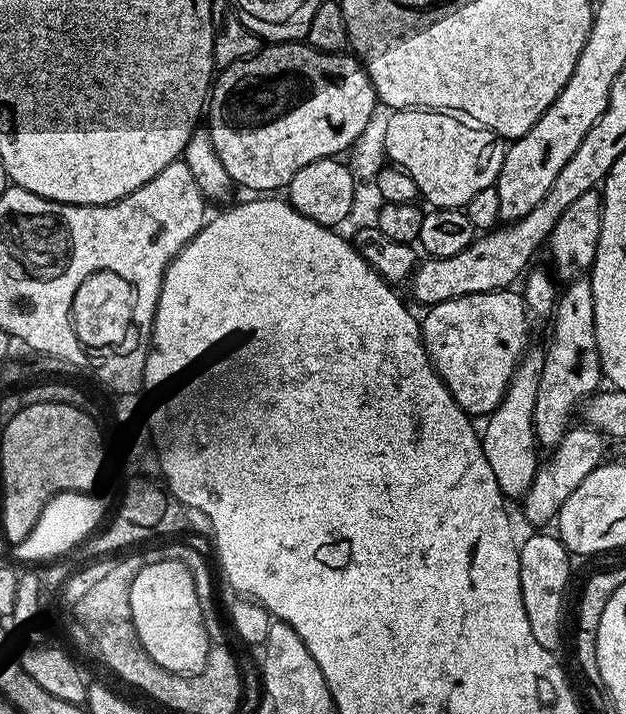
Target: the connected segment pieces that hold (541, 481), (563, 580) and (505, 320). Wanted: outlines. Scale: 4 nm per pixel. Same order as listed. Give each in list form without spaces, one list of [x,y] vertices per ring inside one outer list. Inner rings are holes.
[[[587,426],[569,427],[567,434],[562,438],[562,442],[557,444],[552,456],[548,461],[541,463],[534,474],[534,482],[530,482],[530,490],[522,498],[524,504],[524,516],[536,526],[548,526],[555,521],[556,515],[560,512],[560,507],[578,490],[582,483],[582,478],[590,474],[599,464],[605,463],[604,456],[605,437],[597,432],[595,428]],[[548,524],[548,525],[544,525]]]
[[[540,530],[537,536],[519,545],[520,585],[522,606],[526,606],[526,618],[530,618],[530,631],[546,650],[556,652],[560,644],[560,623],[564,620],[564,591],[568,588],[568,575],[572,572],[570,553],[559,535],[547,536]]]
[[[516,290],[466,294],[433,304],[422,316],[424,345],[454,402],[473,418],[487,417],[502,402],[520,357],[529,347],[528,307]]]

